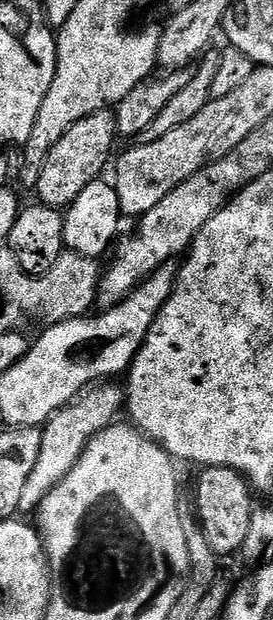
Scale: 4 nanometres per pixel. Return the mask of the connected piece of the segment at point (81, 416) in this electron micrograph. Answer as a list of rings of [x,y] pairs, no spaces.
[[[114,382],[99,383],[85,391],[75,402],[60,409],[41,429],[42,438],[39,459],[28,476],[20,496],[19,513],[35,513],[48,492],[56,486],[75,467],[76,461],[83,454],[84,448],[102,430],[115,423],[118,414],[125,407],[125,391]]]

